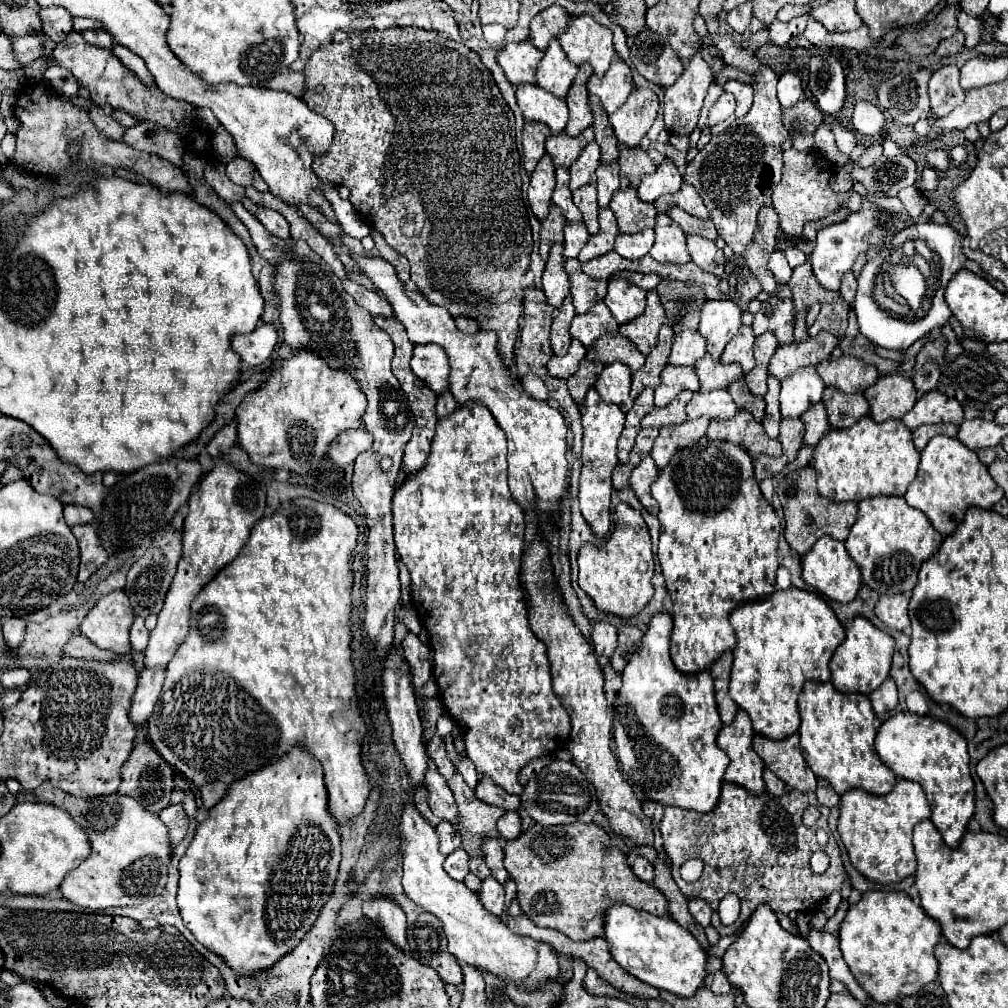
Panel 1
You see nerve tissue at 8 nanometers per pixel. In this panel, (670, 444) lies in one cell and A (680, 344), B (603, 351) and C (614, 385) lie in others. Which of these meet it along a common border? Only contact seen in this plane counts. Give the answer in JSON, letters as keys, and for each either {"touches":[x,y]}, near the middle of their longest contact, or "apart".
{"A":"apart","B":"apart","C":"apart"}

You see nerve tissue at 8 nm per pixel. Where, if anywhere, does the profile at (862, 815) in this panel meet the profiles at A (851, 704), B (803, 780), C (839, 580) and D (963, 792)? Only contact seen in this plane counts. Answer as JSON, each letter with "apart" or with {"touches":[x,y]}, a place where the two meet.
{"A":{"touches":[870,792]},"B":"apart","C":"apart","D":{"touches":[922,789]}}

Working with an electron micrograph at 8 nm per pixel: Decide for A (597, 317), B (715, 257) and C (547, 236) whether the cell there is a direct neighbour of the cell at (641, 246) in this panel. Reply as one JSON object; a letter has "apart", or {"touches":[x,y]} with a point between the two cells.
{"A":"apart","B":"apart","C":"apart"}

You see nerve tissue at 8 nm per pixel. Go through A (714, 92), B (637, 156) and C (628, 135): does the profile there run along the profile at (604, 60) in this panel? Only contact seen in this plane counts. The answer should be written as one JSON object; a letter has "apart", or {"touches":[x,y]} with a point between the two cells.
{"A":"apart","B":"apart","C":"apart"}

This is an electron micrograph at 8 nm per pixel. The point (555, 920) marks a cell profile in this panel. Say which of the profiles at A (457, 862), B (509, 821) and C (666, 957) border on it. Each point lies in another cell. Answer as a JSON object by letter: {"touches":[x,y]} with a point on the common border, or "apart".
{"A":"apart","B":{"touches":[513,839]},"C":{"touches":[633,908]}}

